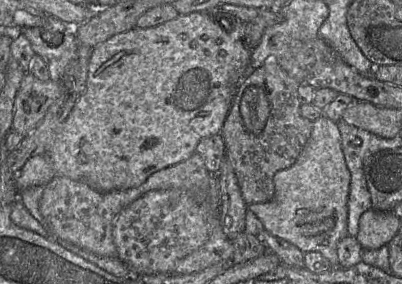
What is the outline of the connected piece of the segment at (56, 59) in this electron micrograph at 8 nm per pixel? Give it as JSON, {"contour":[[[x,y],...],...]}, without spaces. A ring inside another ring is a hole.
{"contour":[[[46,16],[46,22],[42,28],[26,27],[21,31],[29,40],[35,54],[39,55],[48,65],[51,79],[60,82],[64,73],[77,57],[79,43],[74,27],[54,16]],[[43,32],[60,32],[64,36],[63,42],[57,47],[52,47],[44,41]]]}

